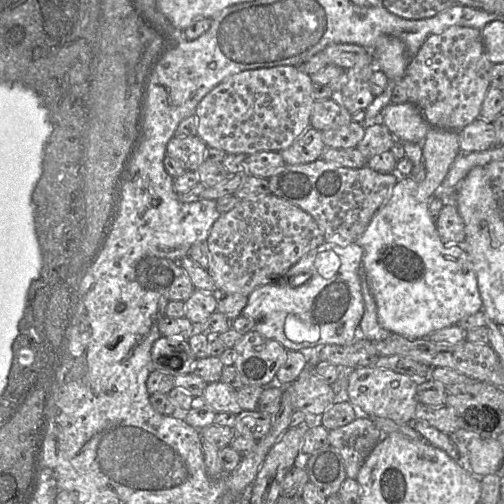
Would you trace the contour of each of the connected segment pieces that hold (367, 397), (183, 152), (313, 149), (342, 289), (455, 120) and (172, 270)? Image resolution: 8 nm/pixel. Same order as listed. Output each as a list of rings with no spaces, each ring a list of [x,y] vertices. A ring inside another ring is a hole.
[[[374,366],[358,367],[350,372],[348,378],[348,401],[354,408],[363,411],[369,417],[382,417],[397,423],[414,423],[419,380]]]
[[[197,135],[187,138],[173,137],[167,145],[167,155],[179,160],[186,171],[196,171],[206,161],[207,145]]]
[[[313,127],[307,128],[281,155],[288,165],[314,162],[321,158],[327,148],[322,139],[322,132]]]
[[[325,241],[299,259],[284,276],[252,291],[242,315],[253,319],[255,331],[268,339],[276,340],[287,350],[300,351],[310,347],[320,348],[328,344],[349,345],[360,336],[358,326],[364,313],[359,276],[362,259],[363,249],[357,242],[340,245]],[[300,274],[309,274],[309,280],[301,286],[291,286],[289,279]]]
[[[451,26],[443,33],[430,35],[425,40],[417,54],[410,59],[402,82],[406,84],[409,102],[421,110],[431,127],[461,130],[480,117],[483,101],[491,86],[492,66],[486,55],[481,30]]]
[[[143,256],[136,263],[136,276],[142,287],[162,294],[169,301],[185,302],[195,290],[178,260]]]

